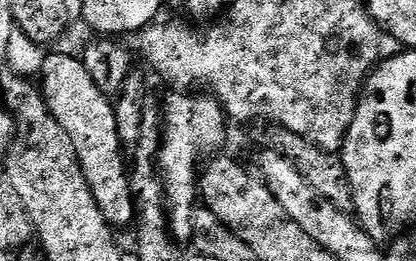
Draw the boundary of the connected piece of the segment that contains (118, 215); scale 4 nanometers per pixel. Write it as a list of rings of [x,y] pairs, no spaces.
[[[53,53],[46,54],[41,64],[39,90],[45,97],[49,112],[59,125],[63,125],[67,137],[71,137],[71,145],[75,145],[75,153],[87,177],[87,185],[91,185],[99,213],[103,213],[114,229],[125,227],[128,223],[130,226],[135,219],[133,190],[129,187],[130,168],[119,129],[115,129],[115,109],[110,96],[103,94],[99,85],[95,85],[91,73],[87,73],[84,58]]]

